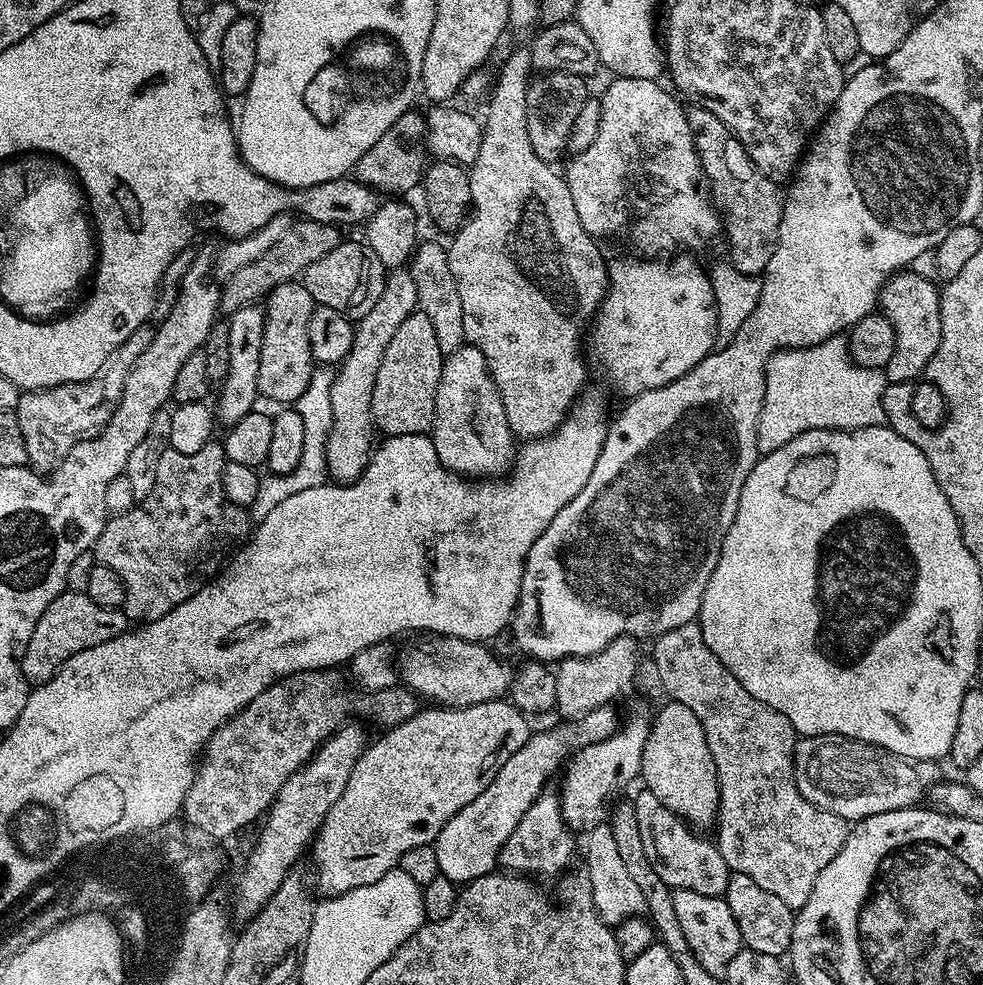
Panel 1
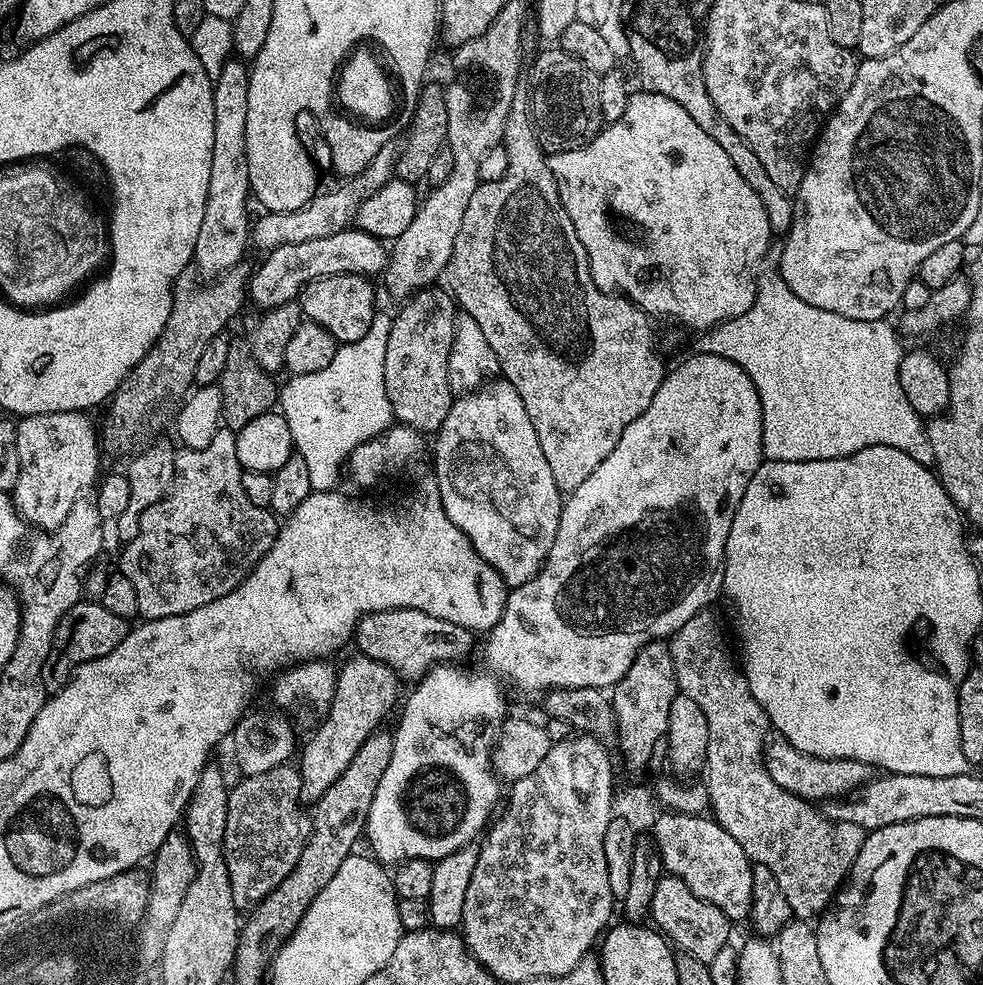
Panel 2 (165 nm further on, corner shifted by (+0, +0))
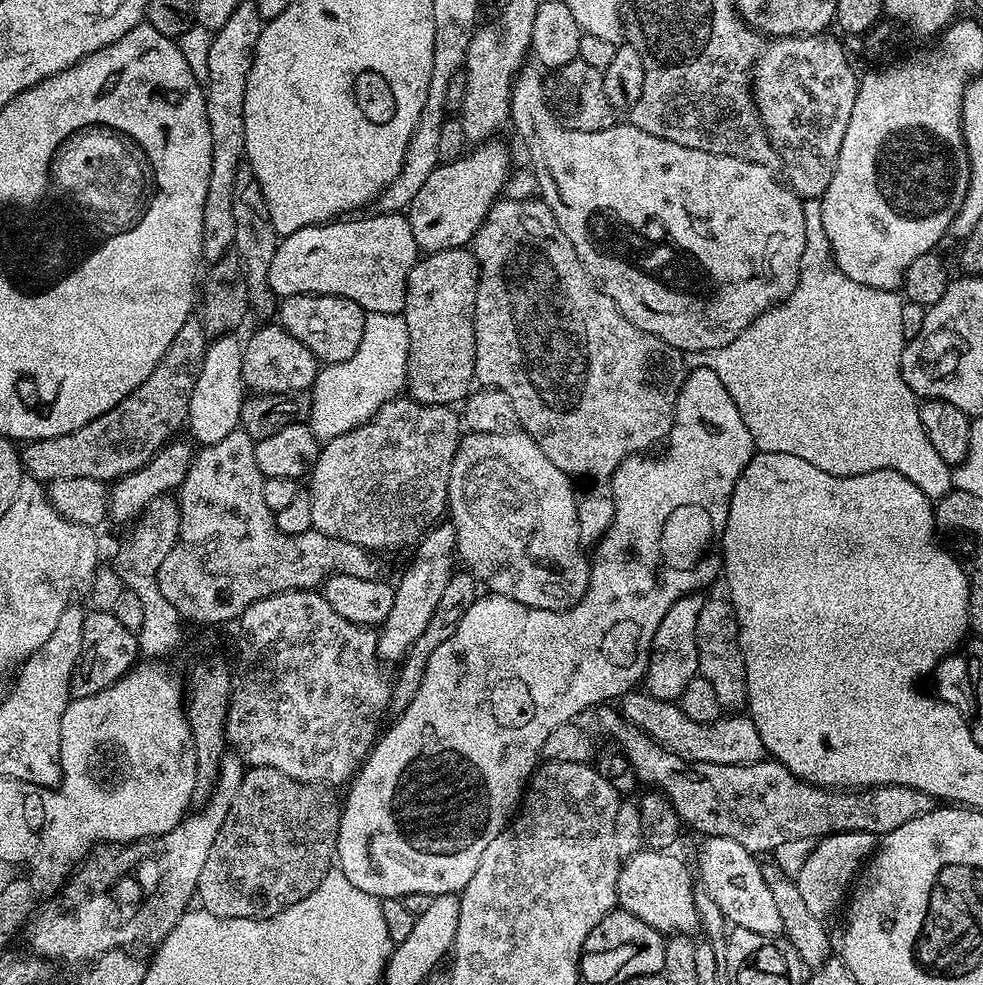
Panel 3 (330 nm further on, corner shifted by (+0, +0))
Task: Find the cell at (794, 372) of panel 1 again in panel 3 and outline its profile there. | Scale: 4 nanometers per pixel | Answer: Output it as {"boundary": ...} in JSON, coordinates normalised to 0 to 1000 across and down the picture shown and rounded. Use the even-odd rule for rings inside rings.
{"boundary":[[[817,253],[814,263],[814,279],[808,284],[810,293],[798,306],[795,304],[786,308],[785,312],[779,314],[775,320],[767,323],[767,327],[759,331],[759,335],[755,335],[755,339],[751,339],[747,347],[730,355],[699,358],[699,373],[701,375],[721,374],[726,376],[726,380],[730,380],[734,392],[743,396],[743,404],[747,404],[747,412],[751,412],[751,420],[755,420],[755,428],[759,428],[759,437],[763,437],[765,453],[769,459],[808,461],[808,465],[816,465],[816,469],[824,469],[824,473],[832,473],[832,477],[840,477],[840,481],[849,483],[872,483],[873,481],[885,481],[889,477],[909,477],[926,485],[926,489],[930,489],[930,493],[934,493],[934,497],[938,497],[938,502],[942,502],[944,508],[949,510],[957,508],[962,501],[969,498],[969,472],[963,471],[958,461],[950,457],[946,445],[942,445],[942,437],[938,437],[934,403],[926,396],[926,392],[922,392],[922,384],[918,384],[918,359],[922,348],[918,339],[917,324],[918,313],[921,309],[919,299],[911,294],[906,301],[903,301],[906,294],[891,293],[887,296],[889,290],[875,292],[877,286],[869,286],[869,282],[859,284],[861,278],[850,280],[855,273],[842,275],[842,272],[838,272],[838,268],[830,268],[830,264],[834,264],[834,260],[822,260],[822,256]]]}

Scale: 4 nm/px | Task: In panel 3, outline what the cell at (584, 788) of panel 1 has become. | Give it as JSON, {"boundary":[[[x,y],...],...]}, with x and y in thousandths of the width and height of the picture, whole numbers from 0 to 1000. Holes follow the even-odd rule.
{"boundary":[[[712,603],[695,605],[678,619],[673,631],[669,631],[669,640],[665,640],[663,658],[659,661],[659,676],[655,679],[654,697],[665,709],[670,711],[691,712],[694,701],[698,701],[698,692],[710,685],[710,662],[708,656],[708,636],[710,623],[714,621],[717,606]]]}

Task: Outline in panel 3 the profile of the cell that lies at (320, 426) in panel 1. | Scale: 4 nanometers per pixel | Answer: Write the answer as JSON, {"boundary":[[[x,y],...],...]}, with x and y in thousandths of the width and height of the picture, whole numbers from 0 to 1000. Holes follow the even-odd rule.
{"boundary":[[[406,317],[372,320],[368,347],[360,363],[331,370],[317,389],[317,414],[312,415],[311,429],[322,447],[333,449],[368,432],[393,408],[404,405],[415,389],[415,340],[413,327]]]}

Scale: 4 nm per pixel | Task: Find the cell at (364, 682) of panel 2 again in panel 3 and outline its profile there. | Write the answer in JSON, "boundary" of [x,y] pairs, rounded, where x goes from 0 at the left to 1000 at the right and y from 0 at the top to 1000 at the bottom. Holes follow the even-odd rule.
{"boundary":[[[448,530],[443,534],[435,537],[430,544],[427,545],[425,551],[422,553],[421,559],[423,561],[419,564],[419,570],[415,573],[415,578],[407,585],[407,590],[402,590],[401,596],[403,602],[401,603],[401,615],[397,615],[397,623],[393,623],[391,632],[386,635],[385,645],[383,647],[383,662],[387,665],[388,671],[396,672],[395,670],[400,670],[400,672],[406,672],[410,670],[412,664],[415,662],[417,656],[421,656],[421,652],[425,652],[425,647],[433,640],[433,635],[437,632],[437,627],[442,624],[442,619],[446,619],[446,611],[450,608],[450,603],[454,600],[454,591],[458,591],[462,584],[462,576],[460,577],[460,564],[462,569],[462,561],[464,560],[464,539],[461,538],[459,531]]]}

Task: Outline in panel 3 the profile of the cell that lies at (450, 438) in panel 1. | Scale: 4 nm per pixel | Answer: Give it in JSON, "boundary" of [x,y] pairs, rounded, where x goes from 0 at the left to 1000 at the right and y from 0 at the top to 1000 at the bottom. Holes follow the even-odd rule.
{"boundary":[[[532,437],[524,439],[476,439],[469,442],[468,452],[462,461],[462,469],[458,473],[458,489],[456,490],[456,514],[455,523],[458,531],[464,539],[464,560],[472,568],[471,576],[484,586],[489,594],[492,593],[497,602],[506,605],[514,605],[523,611],[531,611],[540,617],[550,617],[551,619],[564,619],[573,621],[575,617],[583,617],[590,610],[592,603],[598,594],[598,579],[600,576],[599,565],[590,551],[590,535],[588,534],[588,518],[586,517],[587,496],[582,496],[584,492],[583,484],[577,483],[539,445]]]}

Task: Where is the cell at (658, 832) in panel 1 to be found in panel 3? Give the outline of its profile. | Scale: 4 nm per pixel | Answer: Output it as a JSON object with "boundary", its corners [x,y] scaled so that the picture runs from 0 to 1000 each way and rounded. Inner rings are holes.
{"boundary":[[[722,849],[715,854],[712,870],[708,873],[707,884],[710,886],[711,901],[734,924],[738,935],[742,939],[767,944],[771,948],[792,950],[797,947],[796,928],[791,928],[791,919],[783,909],[783,899],[779,891],[775,891],[775,877],[766,866],[760,865],[751,855],[744,851]]]}

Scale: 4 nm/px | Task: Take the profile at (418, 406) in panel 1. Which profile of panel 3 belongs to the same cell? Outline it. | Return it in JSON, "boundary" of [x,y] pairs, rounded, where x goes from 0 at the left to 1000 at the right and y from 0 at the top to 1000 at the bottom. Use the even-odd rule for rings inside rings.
{"boundary":[[[475,251],[434,257],[417,274],[409,318],[415,340],[413,398],[426,410],[464,412],[481,397],[482,311],[487,285],[484,259]]]}

